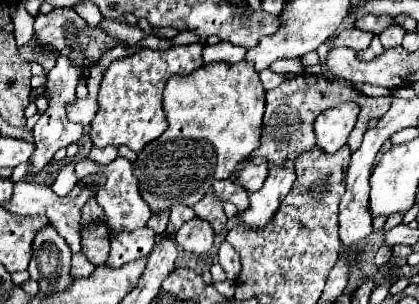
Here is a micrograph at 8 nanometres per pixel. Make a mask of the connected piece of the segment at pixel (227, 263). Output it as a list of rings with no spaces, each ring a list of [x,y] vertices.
[[[224,241],[224,243],[220,245],[218,257],[220,257],[220,265],[222,265],[222,269],[226,271],[228,279],[230,279],[230,281],[236,281],[238,275],[240,275],[240,257],[238,257],[236,249]]]

